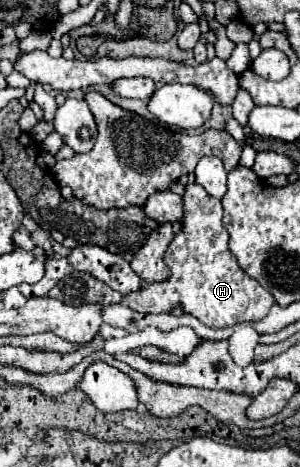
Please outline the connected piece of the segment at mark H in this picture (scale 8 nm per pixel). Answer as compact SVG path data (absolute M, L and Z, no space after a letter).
M188 183L184 193L184 217L182 229L168 245L164 262L170 269L170 277L160 283L144 283L138 291L124 295L124 301L132 311L140 313L170 313L182 307L184 313L194 315L208 327L230 327L242 321L260 321L274 305L272 293L268 293L258 281L246 275L236 257L228 249L228 233L222 225L222 201L208 195L198 183Z

